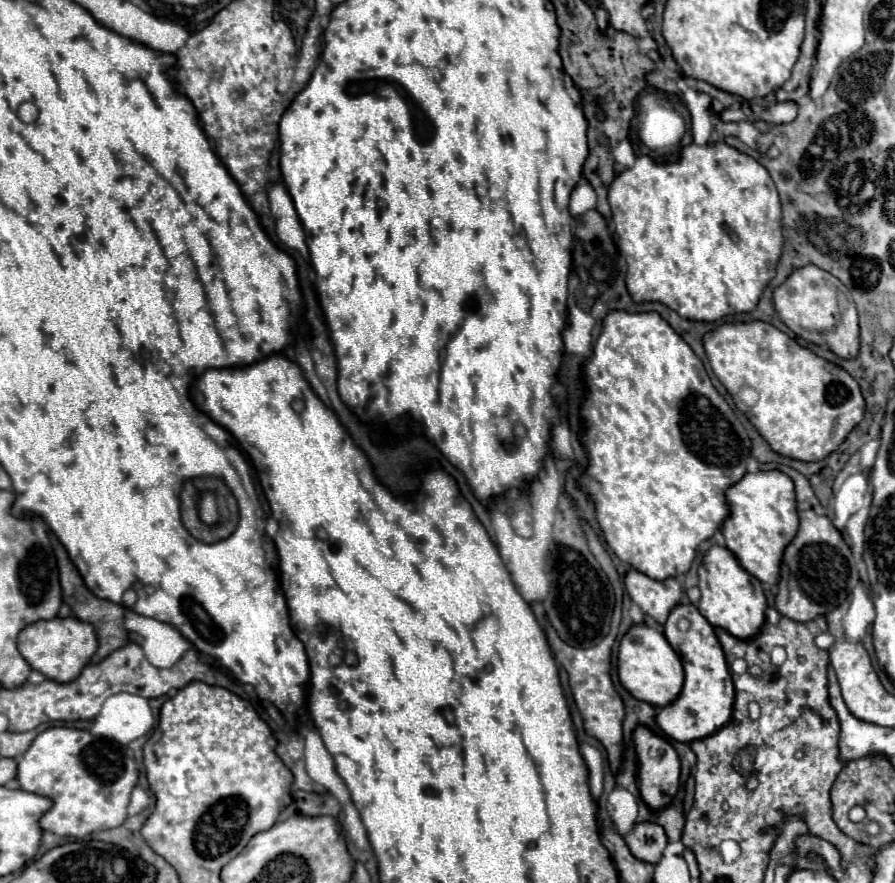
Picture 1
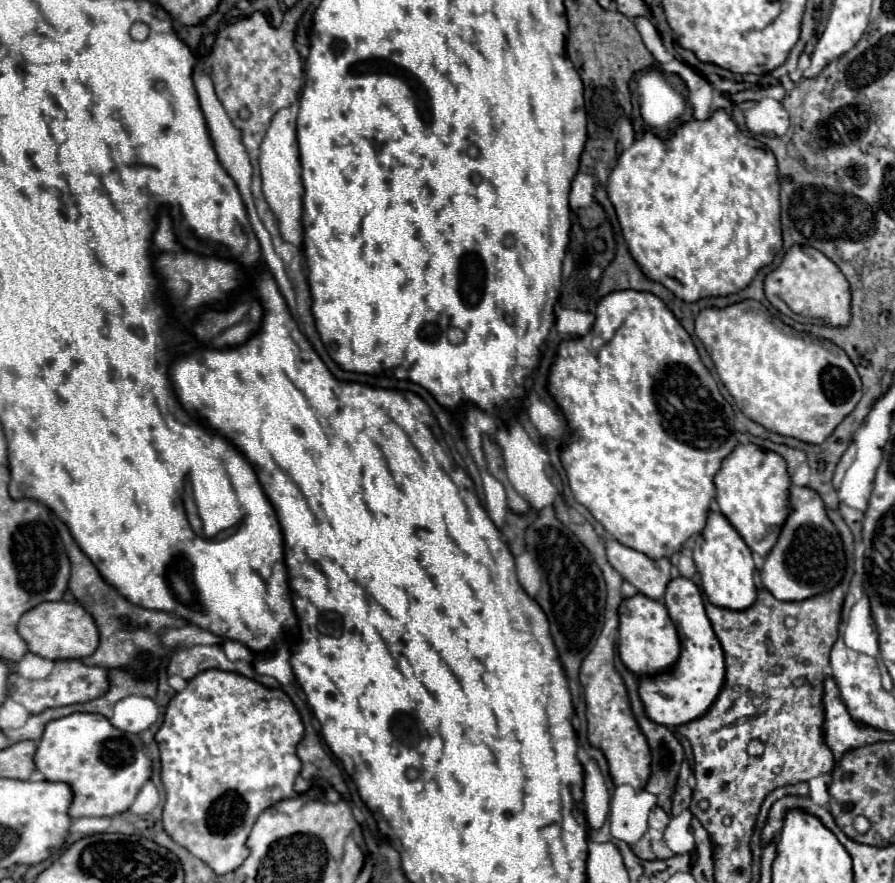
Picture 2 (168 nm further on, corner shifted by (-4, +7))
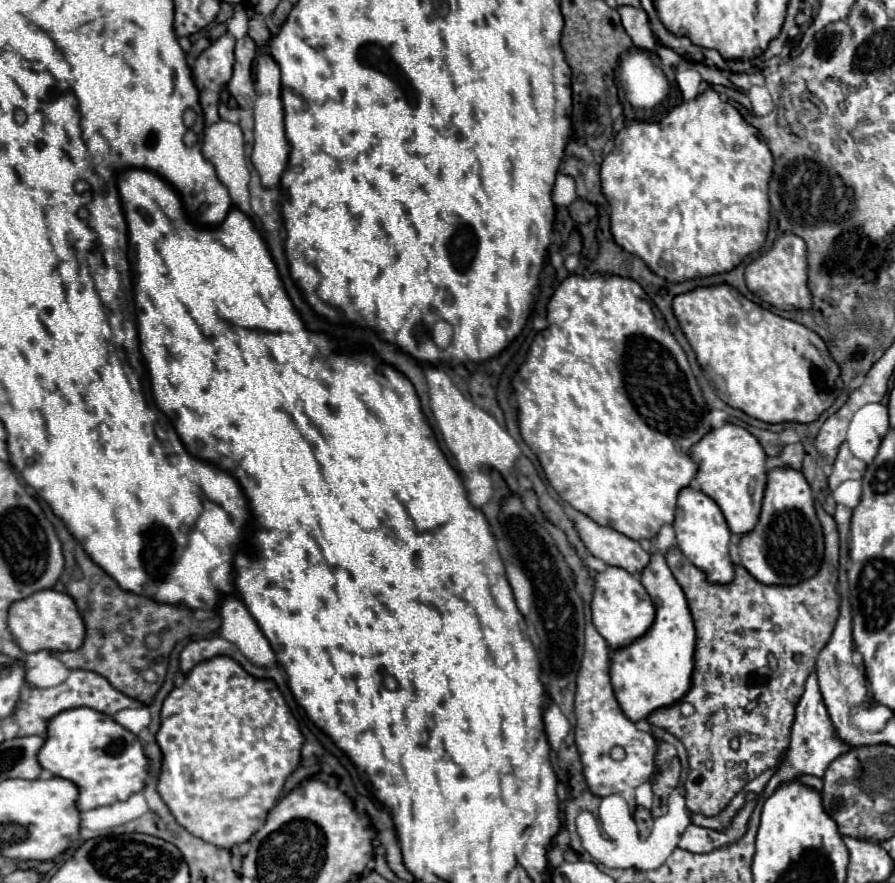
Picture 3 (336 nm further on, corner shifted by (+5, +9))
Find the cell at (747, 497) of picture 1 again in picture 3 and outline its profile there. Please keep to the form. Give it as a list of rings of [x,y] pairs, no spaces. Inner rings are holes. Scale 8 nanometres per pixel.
[[[725,424],[699,440],[691,448],[691,454],[699,462],[695,486],[717,502],[731,532],[737,536],[753,532],[759,522],[763,492],[767,486],[767,454],[759,440],[741,426]]]

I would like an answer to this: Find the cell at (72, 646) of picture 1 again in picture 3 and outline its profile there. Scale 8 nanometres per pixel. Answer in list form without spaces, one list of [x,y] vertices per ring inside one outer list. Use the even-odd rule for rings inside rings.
[[[55,590],[35,592],[23,600],[13,602],[9,608],[7,626],[19,648],[25,652],[39,652],[39,650],[67,652],[81,648],[85,640],[85,624],[83,618],[79,616],[79,610],[75,608],[73,598],[65,592]]]

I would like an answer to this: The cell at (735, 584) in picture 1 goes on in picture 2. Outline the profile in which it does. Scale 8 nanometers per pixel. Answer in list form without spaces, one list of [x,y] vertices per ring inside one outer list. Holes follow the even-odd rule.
[[[710,510],[706,518],[706,526],[694,538],[694,562],[702,576],[702,588],[712,604],[732,608],[732,610],[746,610],[756,600],[756,584],[754,584],[754,560],[752,552],[738,534],[738,530],[728,522],[728,518],[718,512]]]

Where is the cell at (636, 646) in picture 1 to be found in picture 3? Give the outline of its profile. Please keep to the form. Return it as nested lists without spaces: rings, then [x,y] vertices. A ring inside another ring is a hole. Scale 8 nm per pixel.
[[[607,568],[605,572],[595,576],[595,594],[591,602],[593,624],[599,634],[607,640],[613,650],[625,648],[627,644],[645,636],[655,622],[655,606],[647,596],[641,580],[621,568]]]

